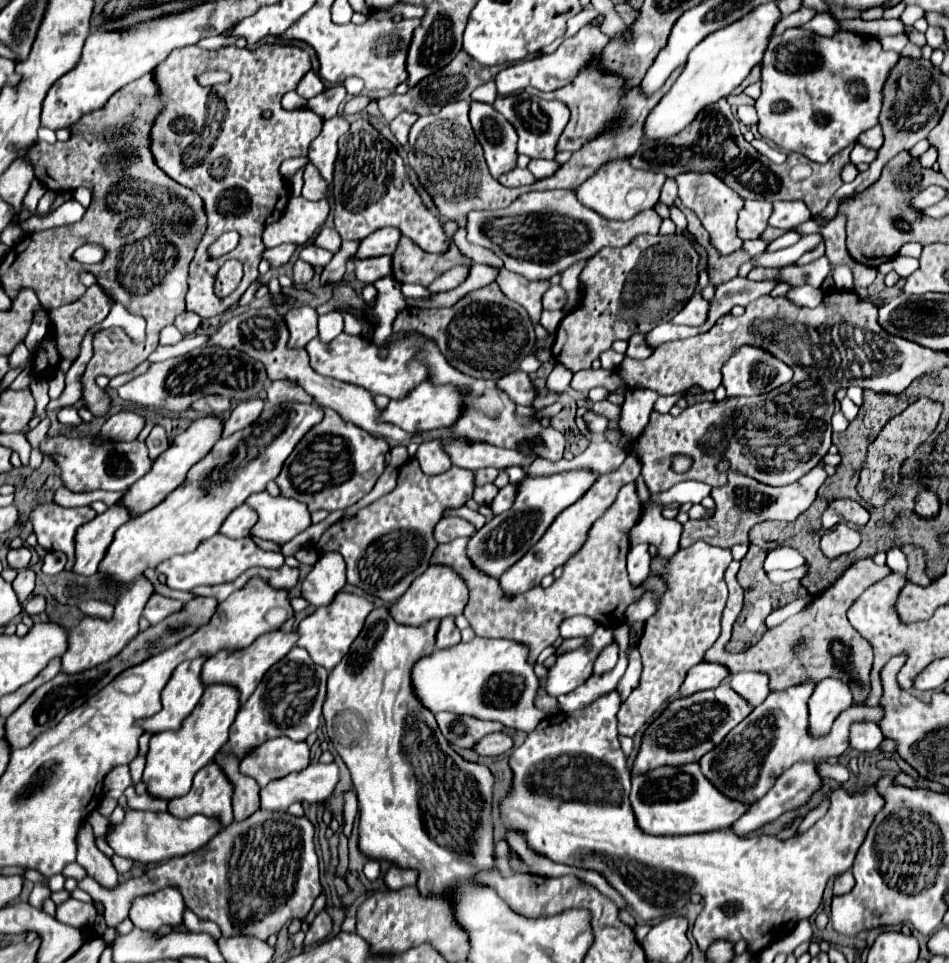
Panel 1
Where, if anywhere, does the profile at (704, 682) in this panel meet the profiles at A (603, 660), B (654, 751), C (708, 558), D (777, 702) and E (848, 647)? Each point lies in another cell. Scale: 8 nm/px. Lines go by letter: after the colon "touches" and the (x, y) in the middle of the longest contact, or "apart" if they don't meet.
A: apart
B: touches (703, 690)
C: touches (686, 675)
D: apart
E: touches (721, 663)

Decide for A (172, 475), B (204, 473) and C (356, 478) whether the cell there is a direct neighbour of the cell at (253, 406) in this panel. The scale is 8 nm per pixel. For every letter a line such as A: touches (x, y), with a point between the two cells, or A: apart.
A: touches (223, 427)
B: touches (246, 426)
C: apart

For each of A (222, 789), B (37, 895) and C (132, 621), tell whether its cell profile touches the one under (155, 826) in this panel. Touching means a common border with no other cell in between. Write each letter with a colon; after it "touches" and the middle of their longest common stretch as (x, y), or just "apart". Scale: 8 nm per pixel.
A: touches (195, 814)
B: apart
C: apart

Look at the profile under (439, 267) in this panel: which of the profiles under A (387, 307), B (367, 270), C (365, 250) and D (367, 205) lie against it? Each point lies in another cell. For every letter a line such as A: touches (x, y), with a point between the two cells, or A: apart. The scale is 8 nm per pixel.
A: touches (396, 279)
B: touches (391, 265)
C: touches (397, 246)
D: touches (424, 250)

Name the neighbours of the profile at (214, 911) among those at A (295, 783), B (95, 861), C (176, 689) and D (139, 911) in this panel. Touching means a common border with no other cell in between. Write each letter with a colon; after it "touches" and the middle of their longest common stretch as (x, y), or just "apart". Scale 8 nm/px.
A: touches (272, 810)
B: touches (102, 885)
C: apart
D: touches (155, 892)

